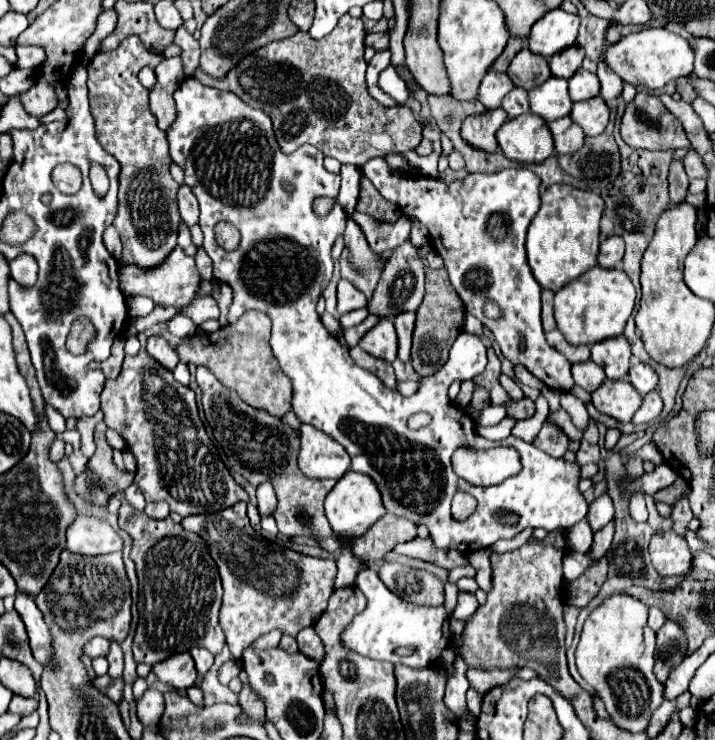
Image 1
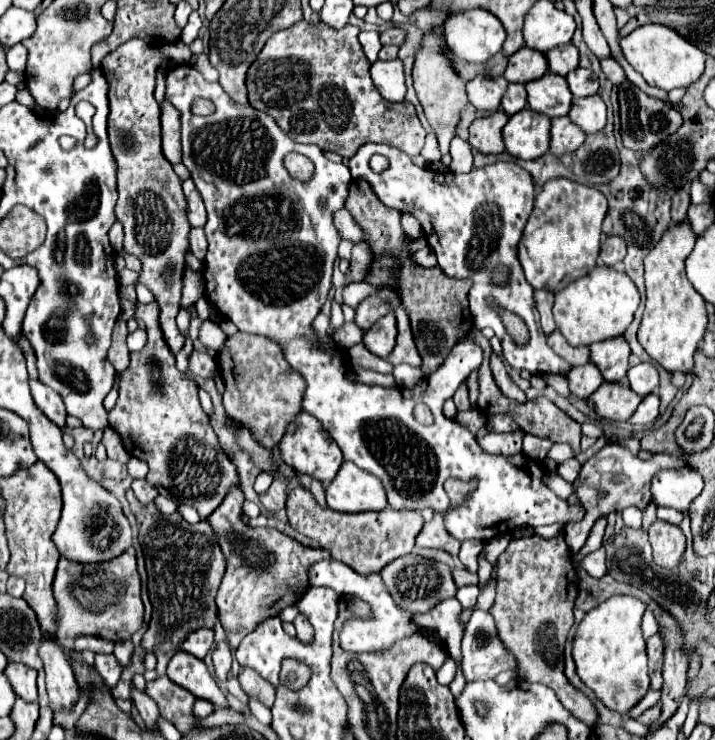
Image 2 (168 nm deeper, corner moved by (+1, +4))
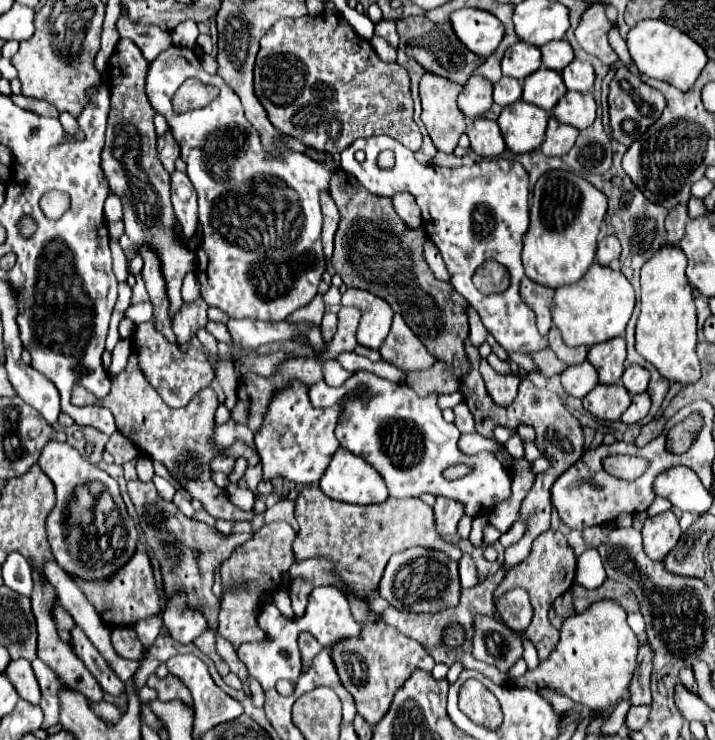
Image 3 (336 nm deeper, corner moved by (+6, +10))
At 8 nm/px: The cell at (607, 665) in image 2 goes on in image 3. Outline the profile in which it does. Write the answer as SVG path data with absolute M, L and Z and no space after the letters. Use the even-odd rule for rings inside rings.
M600 600L586 612L566 618L560 628L560 642L550 658L538 664L536 670L528 670L524 676L515 678L514 684L534 690L550 686L592 710L612 710L632 682L636 656L638 638L626 622L626 610L616 600Z

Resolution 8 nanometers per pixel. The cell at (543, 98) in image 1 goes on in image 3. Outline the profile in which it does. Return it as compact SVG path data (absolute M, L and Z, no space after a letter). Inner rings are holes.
M538 68L538 72L530 74L524 80L524 94L522 100L528 104L534 104L546 112L552 112L552 108L558 104L558 100L566 94L564 80L558 72L548 68Z

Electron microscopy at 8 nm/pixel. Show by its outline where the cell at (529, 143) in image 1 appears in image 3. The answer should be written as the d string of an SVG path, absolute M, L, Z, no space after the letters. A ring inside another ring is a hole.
M518 100L518 104L510 104L498 116L498 124L504 136L508 150L514 154L526 154L540 148L546 132L548 114L534 106Z

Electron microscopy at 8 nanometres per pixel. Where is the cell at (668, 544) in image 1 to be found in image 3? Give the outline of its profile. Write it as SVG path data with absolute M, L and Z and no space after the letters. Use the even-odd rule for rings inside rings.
M668 510L664 514L648 518L642 528L646 554L652 560L664 560L664 556L678 544L680 534L682 530L678 526L678 518L674 516L674 512Z

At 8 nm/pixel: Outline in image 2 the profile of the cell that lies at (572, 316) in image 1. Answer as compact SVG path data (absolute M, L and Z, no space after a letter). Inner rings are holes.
M597 266L587 276L555 292L553 314L557 328L571 346L589 346L593 342L623 336L637 308L639 308L639 292L637 286L631 282L631 278L625 272L617 272L615 268Z

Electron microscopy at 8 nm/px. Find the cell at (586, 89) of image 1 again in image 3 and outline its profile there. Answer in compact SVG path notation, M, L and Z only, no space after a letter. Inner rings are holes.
M574 60L560 74L562 74L562 80L564 80L568 90L590 92L594 86L594 68L588 62Z

